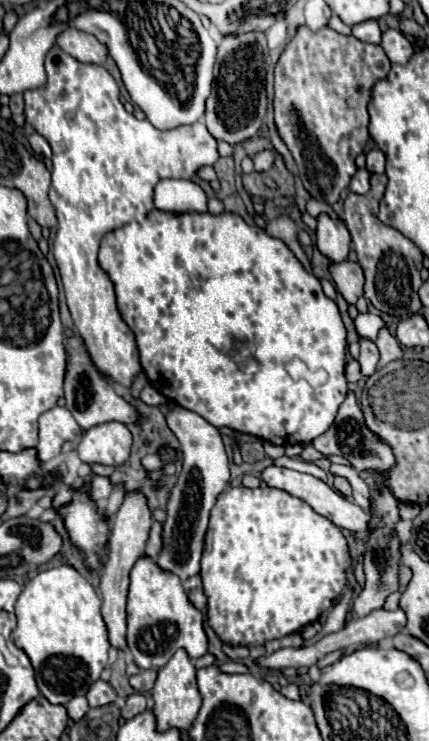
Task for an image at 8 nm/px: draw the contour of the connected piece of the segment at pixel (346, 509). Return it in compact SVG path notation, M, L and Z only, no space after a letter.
M270 466L262 472L262 480L270 486L270 488L278 488L288 492L294 498L304 500L314 512L318 512L320 516L328 518L332 524L336 524L338 528L346 528L346 530L354 530L358 534L358 538L366 536L366 524L368 524L368 514L362 512L356 504L352 504L348 498L344 498L342 494L338 494L336 490L332 490L330 486L326 486L322 480L310 476L310 474L300 474L296 470L288 470L288 468L278 468L278 466Z

